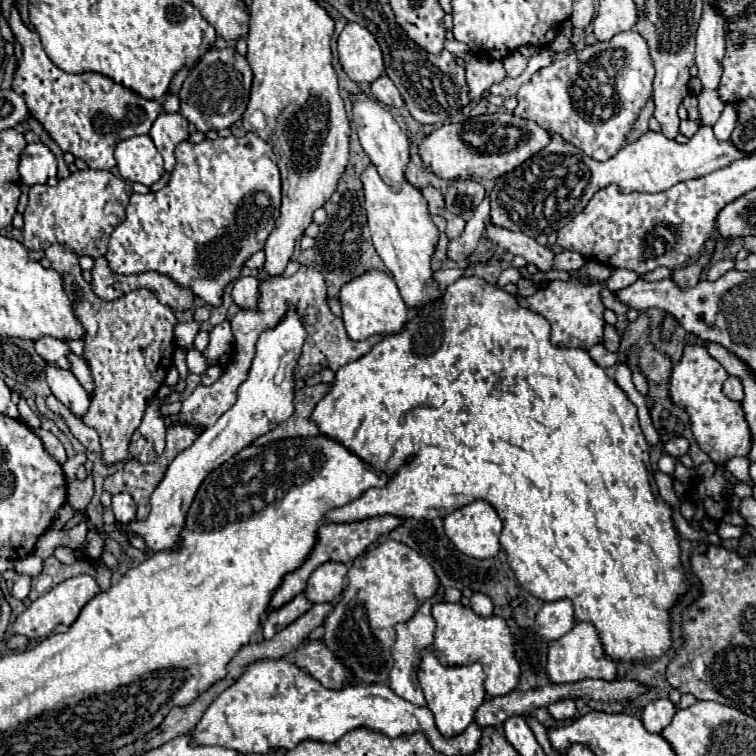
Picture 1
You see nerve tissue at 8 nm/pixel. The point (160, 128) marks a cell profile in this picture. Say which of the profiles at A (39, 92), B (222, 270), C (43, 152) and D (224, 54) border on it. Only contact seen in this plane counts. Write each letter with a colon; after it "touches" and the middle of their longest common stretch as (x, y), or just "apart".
A: touches (153, 121)
B: touches (174, 153)
C: apart
D: touches (183, 117)

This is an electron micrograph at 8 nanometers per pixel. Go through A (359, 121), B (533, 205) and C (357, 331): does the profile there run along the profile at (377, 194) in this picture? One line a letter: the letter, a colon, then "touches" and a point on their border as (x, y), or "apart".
A: touches (385, 181)
B: apart
C: touches (398, 289)

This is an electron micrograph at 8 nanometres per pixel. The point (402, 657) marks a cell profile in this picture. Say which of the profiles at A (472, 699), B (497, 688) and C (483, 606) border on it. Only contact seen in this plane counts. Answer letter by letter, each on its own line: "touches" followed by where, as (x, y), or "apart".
A: touches (417, 676)
B: touches (433, 621)
C: apart

